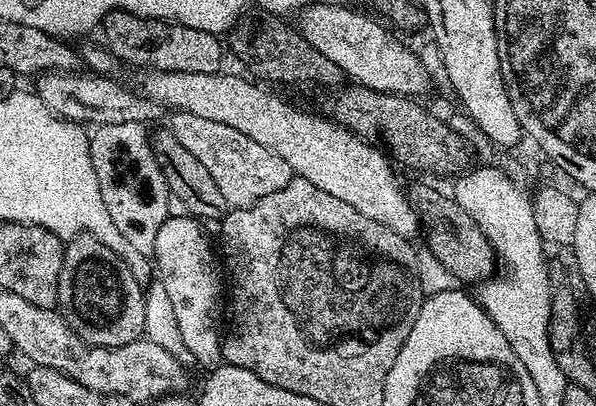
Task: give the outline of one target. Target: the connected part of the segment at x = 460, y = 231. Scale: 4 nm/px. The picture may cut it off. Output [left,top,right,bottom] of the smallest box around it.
[409,184,496,282]

